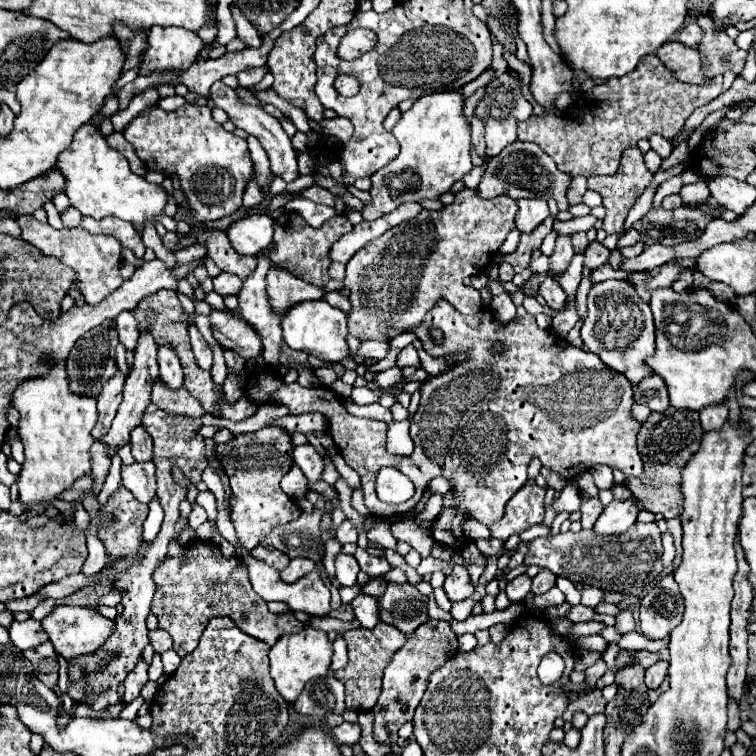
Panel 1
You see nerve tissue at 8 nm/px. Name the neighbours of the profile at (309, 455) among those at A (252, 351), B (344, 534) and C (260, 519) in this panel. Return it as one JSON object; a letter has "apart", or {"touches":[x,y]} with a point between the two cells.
{"A":"apart","B":"apart","C":{"touches":[291,456]}}

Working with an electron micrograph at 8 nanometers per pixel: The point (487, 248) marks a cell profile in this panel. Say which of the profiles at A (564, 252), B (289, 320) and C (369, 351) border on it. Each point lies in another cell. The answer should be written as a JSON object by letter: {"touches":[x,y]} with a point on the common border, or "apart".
{"A":"apart","B":{"touches":[347,324]},"C":{"touches":[373,339]}}

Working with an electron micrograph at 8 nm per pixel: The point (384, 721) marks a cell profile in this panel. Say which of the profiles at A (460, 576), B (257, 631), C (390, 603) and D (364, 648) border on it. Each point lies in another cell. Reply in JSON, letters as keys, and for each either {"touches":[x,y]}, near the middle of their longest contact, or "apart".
{"A":"apart","B":"apart","C":{"touches":[415,628]},"D":{"touches":[383,672]}}

